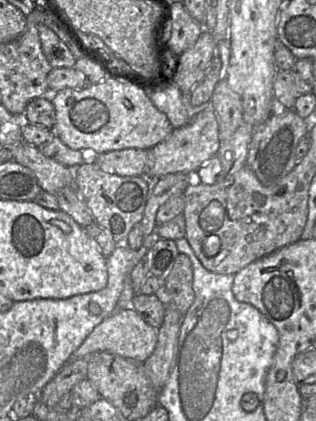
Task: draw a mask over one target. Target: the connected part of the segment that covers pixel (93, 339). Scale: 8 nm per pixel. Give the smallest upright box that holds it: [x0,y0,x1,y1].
[72,308,157,363]

